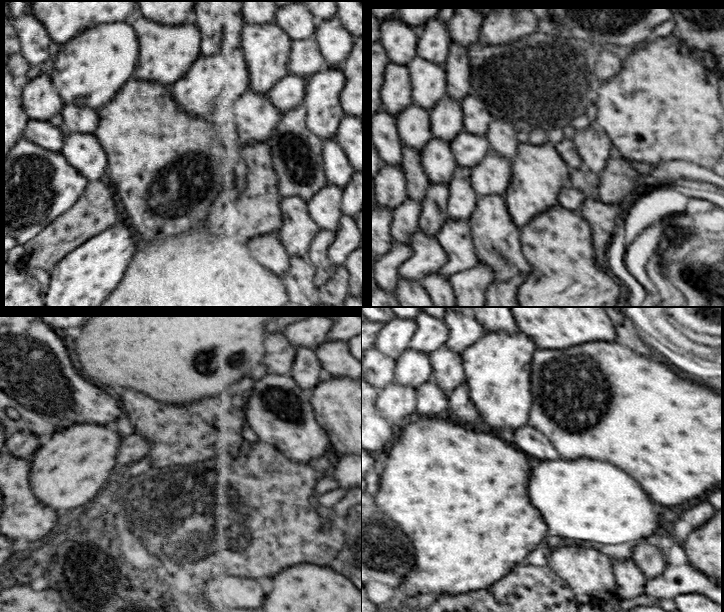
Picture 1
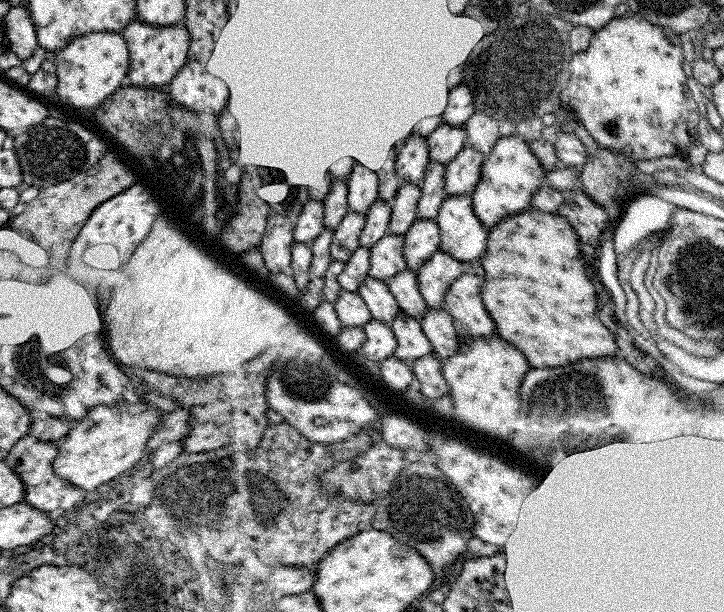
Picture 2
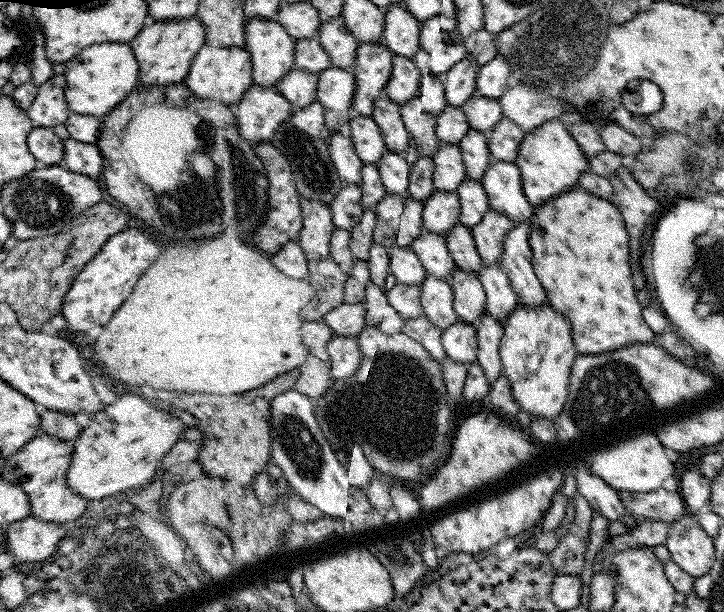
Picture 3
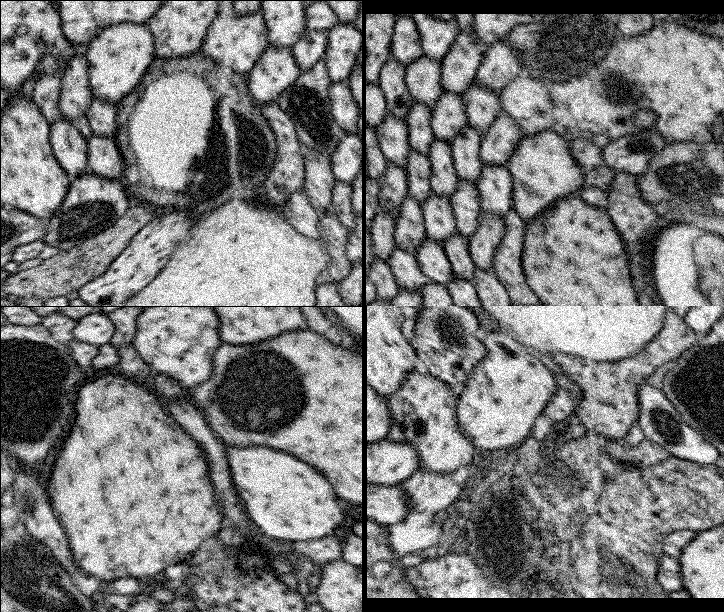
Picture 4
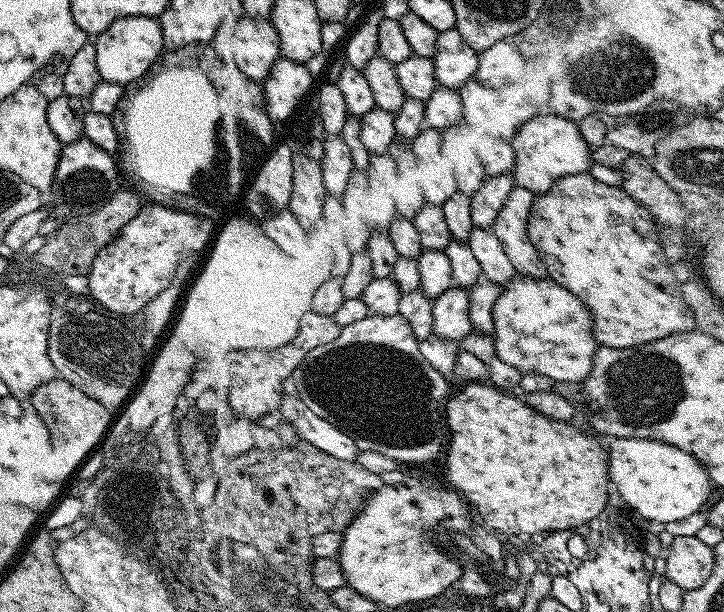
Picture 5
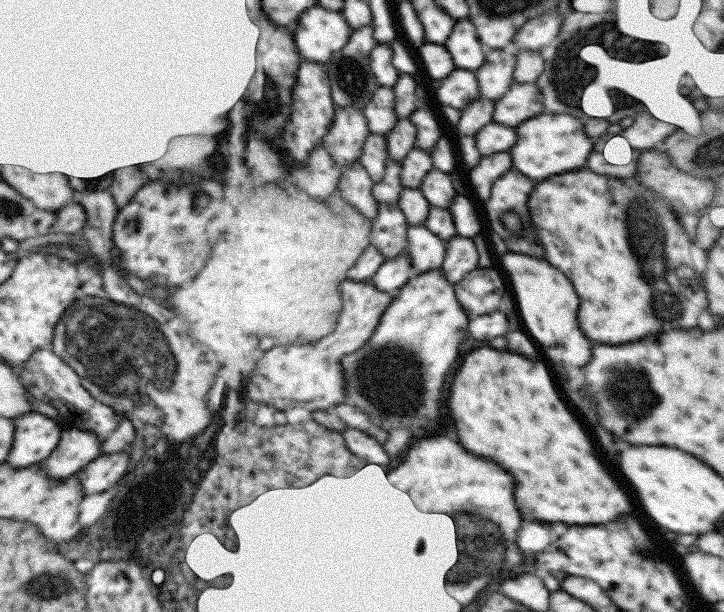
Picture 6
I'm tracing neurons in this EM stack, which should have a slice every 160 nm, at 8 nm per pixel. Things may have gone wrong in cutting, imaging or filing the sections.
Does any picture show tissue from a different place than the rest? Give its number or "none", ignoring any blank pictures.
none

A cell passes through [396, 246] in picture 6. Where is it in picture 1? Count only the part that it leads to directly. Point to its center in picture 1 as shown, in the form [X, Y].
[314, 332]

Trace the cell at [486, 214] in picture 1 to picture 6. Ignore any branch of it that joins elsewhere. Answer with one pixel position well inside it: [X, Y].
[495, 139]

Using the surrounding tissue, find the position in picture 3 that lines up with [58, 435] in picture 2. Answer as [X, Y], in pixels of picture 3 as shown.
[52, 450]

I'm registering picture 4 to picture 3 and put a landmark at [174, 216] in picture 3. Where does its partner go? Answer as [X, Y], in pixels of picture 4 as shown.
[188, 204]

